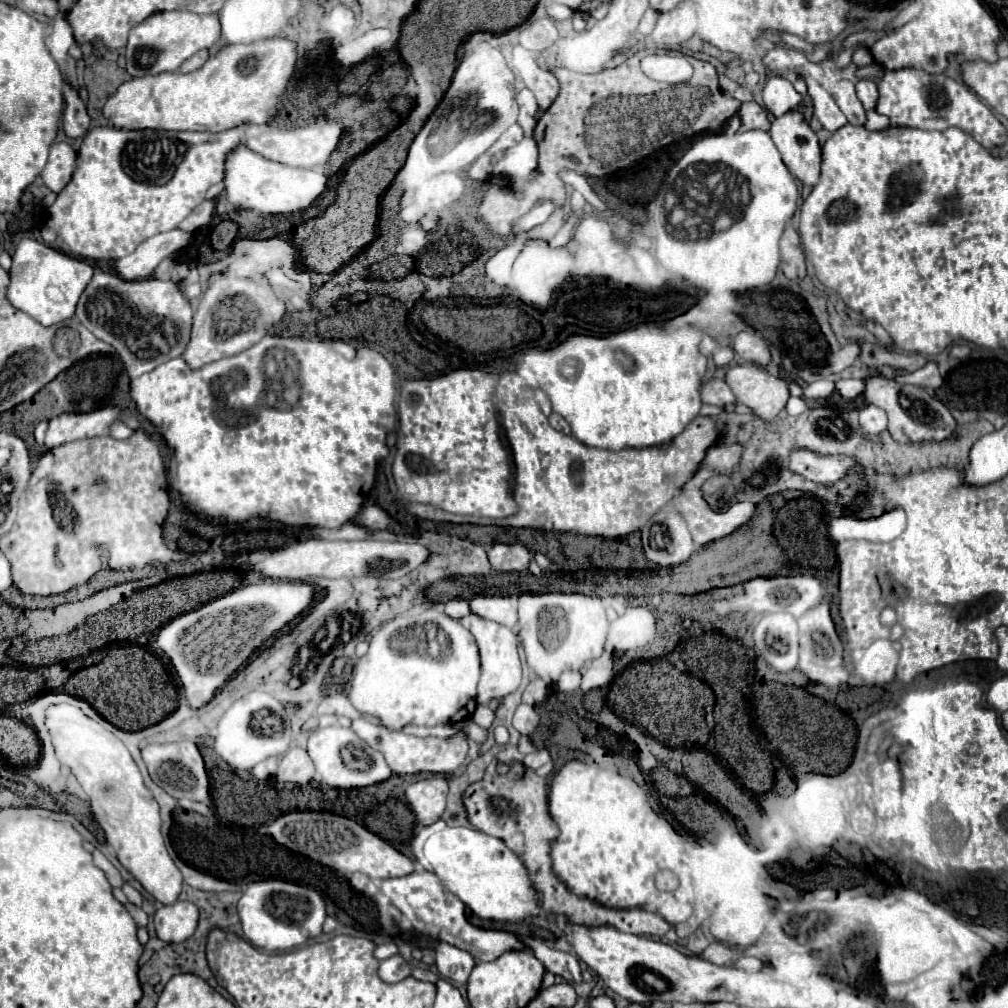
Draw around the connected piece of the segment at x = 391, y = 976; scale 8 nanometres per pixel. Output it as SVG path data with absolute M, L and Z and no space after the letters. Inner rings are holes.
M393 955L385 961L381 961L381 965L379 965L379 977L385 983L397 983L409 975L411 975L411 967L401 955Z

